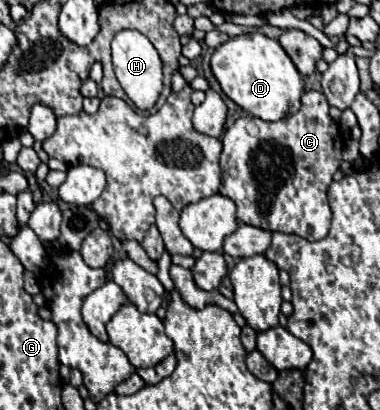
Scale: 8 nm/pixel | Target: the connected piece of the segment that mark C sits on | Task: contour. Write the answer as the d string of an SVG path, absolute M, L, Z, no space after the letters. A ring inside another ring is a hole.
M304 92L302 108L278 122L264 122L256 116L238 118L222 136L222 184L220 194L230 198L238 208L238 220L250 226L258 226L270 232L298 234L306 240L322 240L330 230L330 206L326 190L332 182L332 174L342 162L342 144L336 144L340 134L338 124L328 114L328 100L322 92Z

